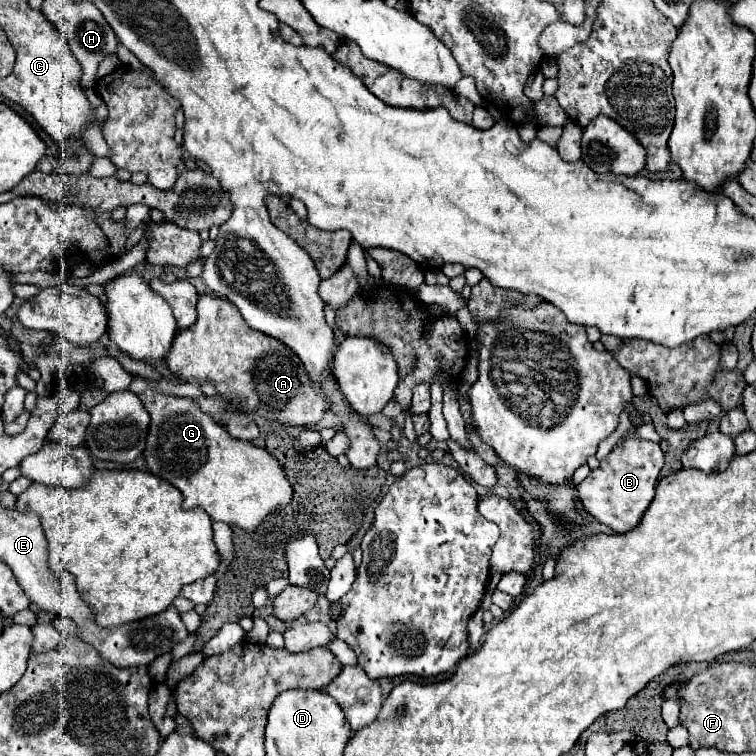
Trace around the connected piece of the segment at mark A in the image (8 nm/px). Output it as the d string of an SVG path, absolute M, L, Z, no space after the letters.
M200 294L198 320L194 322L194 326L176 332L166 364L170 372L184 382L196 382L196 384L210 382L230 406L250 416L260 416L266 420L276 420L280 424L290 424L290 426L312 426L326 412L326 404L312 390L308 374L302 362L298 360L298 356L290 348L286 348L282 342L278 342L276 338L270 338L246 326L238 310L234 310L234 306L230 306L230 302L226 302L224 298Z

